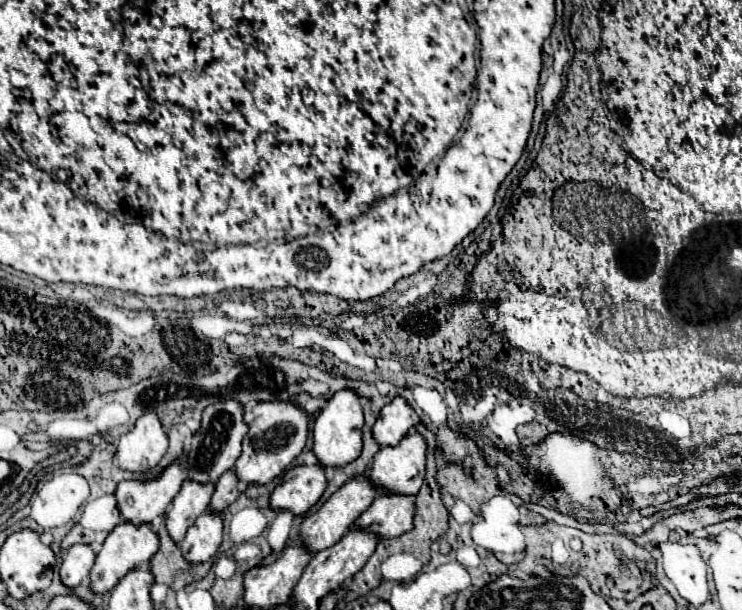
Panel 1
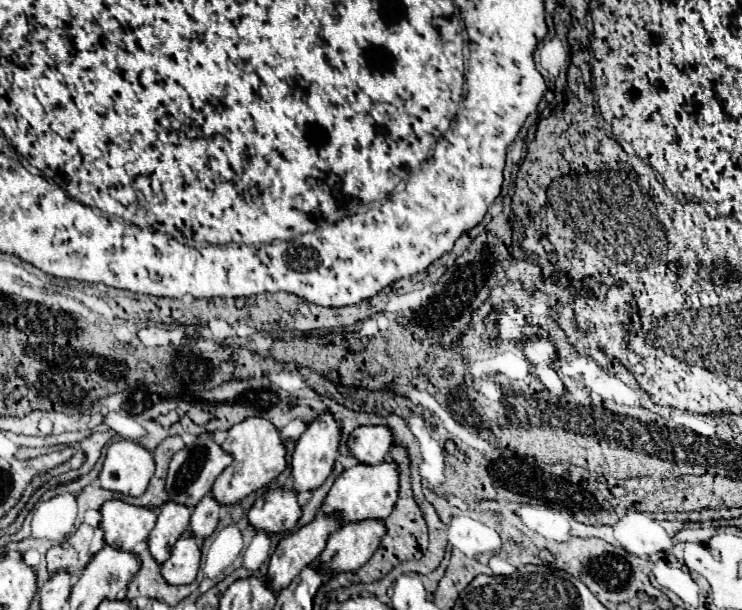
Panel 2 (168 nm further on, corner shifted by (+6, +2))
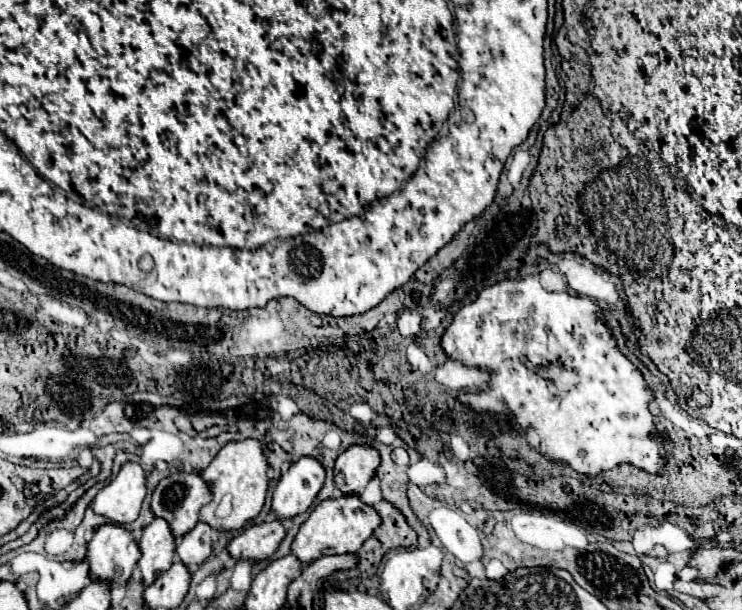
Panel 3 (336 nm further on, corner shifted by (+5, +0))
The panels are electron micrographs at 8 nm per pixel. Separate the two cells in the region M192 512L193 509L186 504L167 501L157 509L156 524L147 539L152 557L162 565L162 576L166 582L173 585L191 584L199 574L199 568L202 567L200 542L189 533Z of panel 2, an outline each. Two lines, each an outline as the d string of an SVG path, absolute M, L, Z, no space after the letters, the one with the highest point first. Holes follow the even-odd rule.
M167 501L157 509L156 524L148 536L147 544L158 564L168 560L178 537L189 531L192 512L193 509L186 504L174 501Z
M189 531L178 537L173 544L168 560L162 565L162 576L166 582L173 585L191 584L202 567L201 545Z

